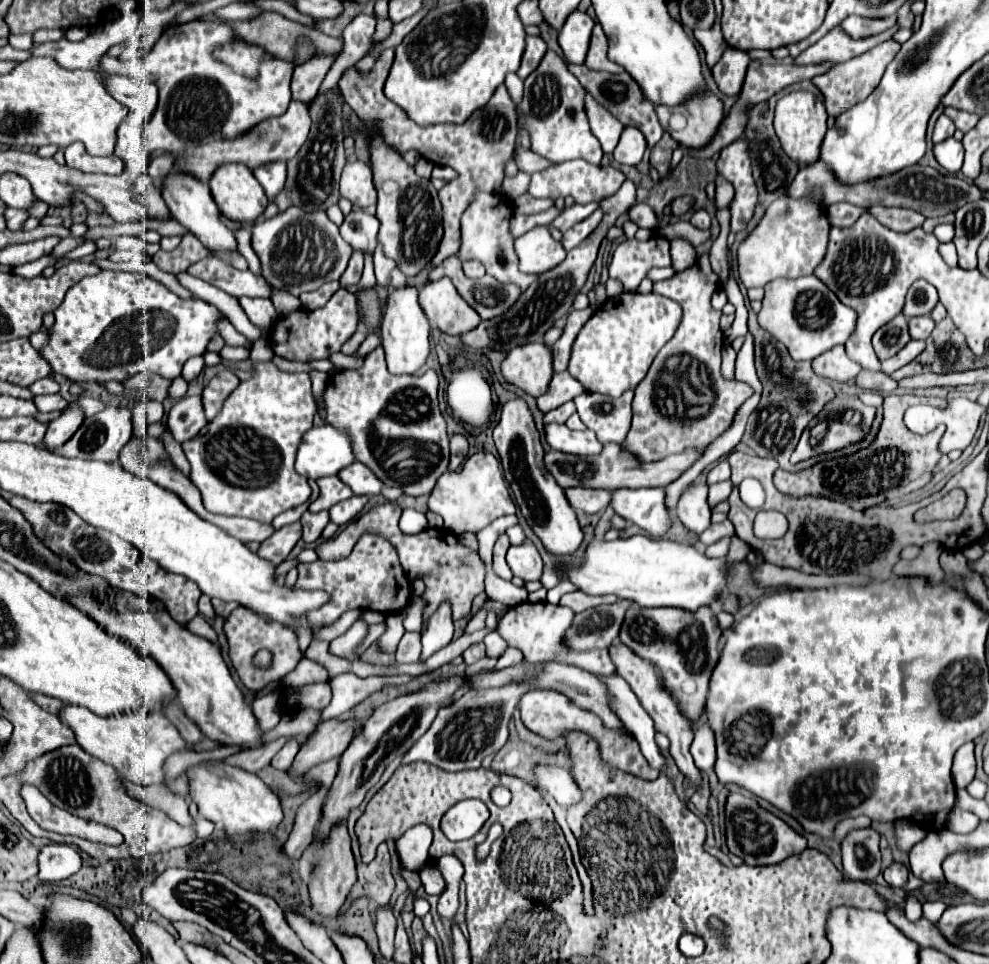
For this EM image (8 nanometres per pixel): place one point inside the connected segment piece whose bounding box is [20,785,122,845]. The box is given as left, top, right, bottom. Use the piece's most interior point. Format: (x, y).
(47, 815)

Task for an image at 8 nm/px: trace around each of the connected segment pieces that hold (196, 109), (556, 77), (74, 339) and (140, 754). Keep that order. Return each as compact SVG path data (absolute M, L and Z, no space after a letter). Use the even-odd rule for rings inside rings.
M218 19L190 21L166 29L148 55L148 73L158 87L158 107L146 125L148 153L166 151L182 153L196 145L216 139L232 139L268 117L282 115L290 101L290 79L294 65L282 59L264 61L256 81L234 73L228 65L218 63L212 53L216 47L238 35Z
M548 49L544 61L524 79L524 99L520 105L522 113L526 115L526 129L530 133L534 153L546 157L552 163L584 159L592 165L600 165L602 149L586 119L584 93L586 89L568 71L566 61Z
M102 269L98 275L84 277L84 281L76 283L54 311L54 317L56 321L48 331L48 341L40 349L40 357L50 363L54 373L60 373L70 381L104 385L108 381L122 383L126 381L126 375L134 377L142 371L166 379L178 377L186 359L202 355L208 341L216 335L216 319L220 317L220 311L202 299L180 299L148 275Z
M64 705L58 713L58 719L72 729L76 743L96 759L112 765L126 781L136 785L154 785L164 779L164 759L176 751L184 751L186 743L180 737L178 729L162 717L160 711L144 713L142 709L120 713L112 717L100 717L86 707Z

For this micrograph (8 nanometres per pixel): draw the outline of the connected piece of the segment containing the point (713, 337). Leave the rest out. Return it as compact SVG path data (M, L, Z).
M702 255L690 269L654 283L654 293L680 303L684 317L674 337L656 355L644 381L636 387L632 429L622 447L642 463L660 461L668 455L682 453L686 447L706 447L730 427L740 405L754 393L750 385L724 379L720 373L724 335L718 321L722 313L710 305L710 297L718 287L720 281L710 267L708 255Z

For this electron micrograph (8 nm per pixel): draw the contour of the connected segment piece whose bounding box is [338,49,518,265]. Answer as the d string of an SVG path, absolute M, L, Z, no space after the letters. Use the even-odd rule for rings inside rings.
M384 49L380 57L376 59L376 65L366 73L360 75L360 69L356 65L348 67L340 81L338 89L344 97L344 101L354 109L354 113L362 121L376 121L380 125L380 131L388 145L392 145L396 151L404 153L408 149L414 149L420 153L420 157L432 161L434 165L448 165L454 171L458 171L456 181L448 183L438 197L444 211L444 237L440 241L440 251L436 251L436 257L432 257L430 265L442 263L446 257L452 257L460 249L460 217L464 209L472 203L472 197L476 195L476 189L484 189L486 193L500 193L502 181L504 181L504 167L508 161L516 159L516 137L518 137L518 113L516 105L510 99L504 85L496 89L492 99L486 107L478 109L466 123L462 125L428 125L420 127L414 121L408 119L408 115L392 101L386 99L382 87L388 77L390 65L394 59L394 49Z

